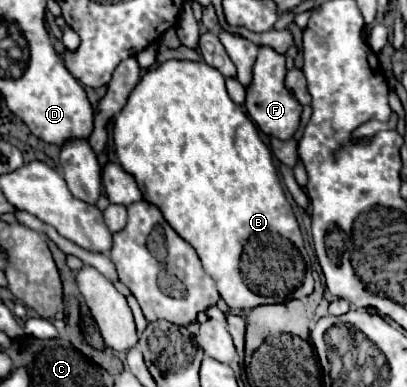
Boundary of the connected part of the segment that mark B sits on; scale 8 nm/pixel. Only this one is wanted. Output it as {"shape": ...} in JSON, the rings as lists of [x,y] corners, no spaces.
{"shape":[[[167,60],[167,62],[159,64],[157,68],[149,68],[141,76],[141,80],[137,82],[137,86],[131,90],[131,94],[129,94],[127,104],[123,106],[123,110],[115,116],[115,120],[113,120],[113,140],[115,140],[115,150],[117,150],[117,156],[119,156],[119,164],[123,166],[123,170],[129,172],[131,176],[135,176],[137,186],[143,192],[145,200],[151,202],[151,204],[155,204],[163,212],[163,216],[171,224],[171,228],[183,240],[187,240],[195,248],[197,256],[201,258],[201,264],[203,264],[205,272],[215,280],[217,290],[219,290],[221,298],[227,302],[229,308],[249,310],[249,308],[255,308],[259,304],[277,304],[277,302],[287,302],[291,298],[303,298],[303,296],[309,296],[311,294],[311,290],[313,290],[311,272],[313,270],[310,265],[310,256],[308,253],[303,253],[303,250],[299,250],[299,248],[303,248],[301,230],[299,230],[299,224],[297,224],[297,220],[295,220],[295,216],[291,212],[291,204],[289,204],[289,212],[285,212],[287,198],[285,198],[285,192],[281,188],[277,170],[273,166],[273,156],[271,156],[269,148],[261,142],[261,138],[257,134],[257,128],[249,120],[249,116],[245,114],[245,110],[241,106],[235,106],[233,100],[229,98],[227,88],[225,88],[225,78],[223,78],[221,72],[215,72],[215,68],[211,68],[203,60],[199,60],[199,62],[191,62],[191,60]]]}

